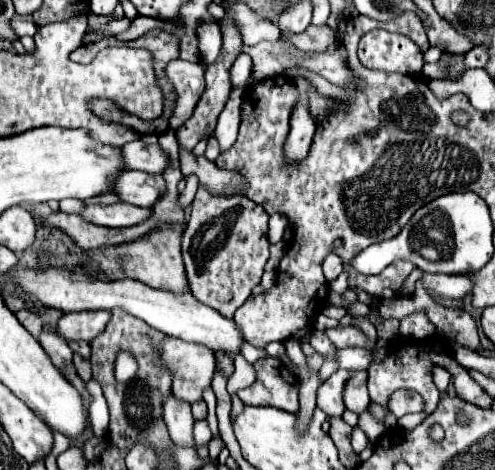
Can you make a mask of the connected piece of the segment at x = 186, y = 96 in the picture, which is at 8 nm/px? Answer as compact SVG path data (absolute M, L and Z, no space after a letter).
M174 60L166 66L166 78L176 92L174 114L170 116L170 128L176 130L182 126L184 118L190 118L194 106L204 92L204 70L200 64Z

